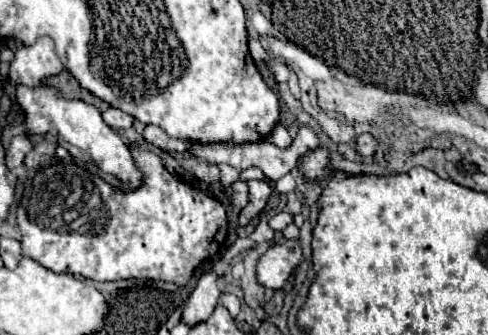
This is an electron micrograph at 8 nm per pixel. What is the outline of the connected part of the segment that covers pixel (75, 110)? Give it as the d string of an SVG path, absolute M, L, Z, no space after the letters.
M17 85L17 103L24 112L25 125L27 125L27 135L53 135L61 147L65 147L75 159L81 161L93 161L99 169L105 173L117 175L125 187L139 187L141 185L141 173L133 165L129 147L119 139L119 135L103 121L101 113L77 99L65 99L57 89L49 85Z

